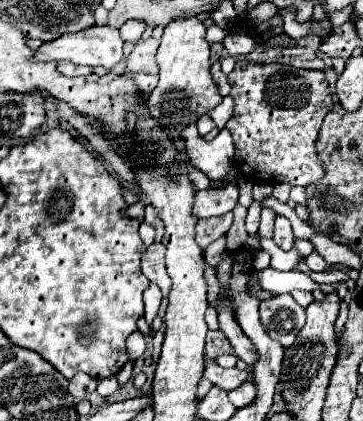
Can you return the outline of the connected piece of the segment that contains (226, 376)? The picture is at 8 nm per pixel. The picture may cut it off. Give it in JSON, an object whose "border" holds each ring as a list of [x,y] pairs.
{"border":[[[206,361],[206,369],[204,369],[204,379],[208,379],[212,385],[216,387],[224,387],[226,391],[236,389],[240,383],[244,383],[246,379],[250,379],[248,371],[240,371],[236,367],[232,369],[224,369],[220,367],[216,361]]]}

